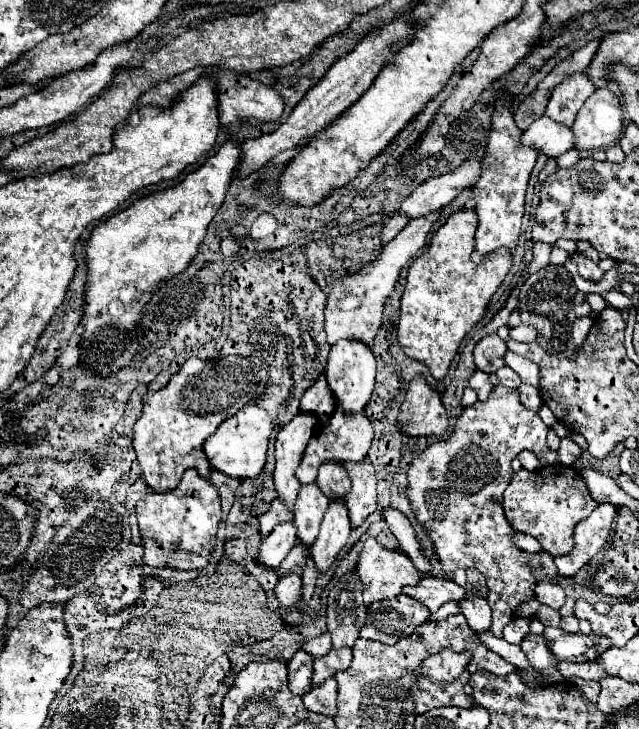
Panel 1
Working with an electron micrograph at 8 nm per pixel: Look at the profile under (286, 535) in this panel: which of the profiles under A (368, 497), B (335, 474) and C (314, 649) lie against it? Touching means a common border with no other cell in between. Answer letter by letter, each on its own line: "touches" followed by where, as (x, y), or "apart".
A: apart
B: apart
C: apart

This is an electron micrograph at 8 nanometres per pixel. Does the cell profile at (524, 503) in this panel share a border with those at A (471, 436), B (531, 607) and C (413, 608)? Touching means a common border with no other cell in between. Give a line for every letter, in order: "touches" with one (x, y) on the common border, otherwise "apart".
A: touches (503, 507)
B: apart
C: apart

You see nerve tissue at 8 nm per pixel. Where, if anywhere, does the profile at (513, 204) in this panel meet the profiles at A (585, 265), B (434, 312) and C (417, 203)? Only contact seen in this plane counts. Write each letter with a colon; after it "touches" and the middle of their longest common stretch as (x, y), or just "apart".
A: apart
B: touches (474, 244)
C: touches (479, 175)

